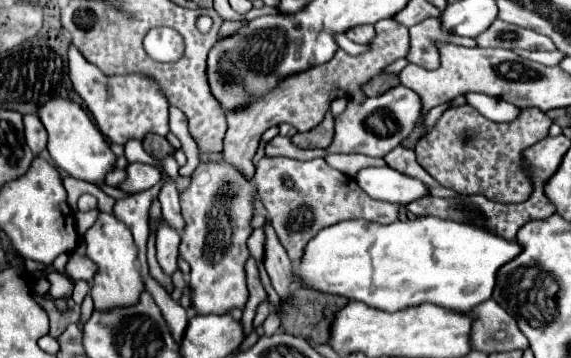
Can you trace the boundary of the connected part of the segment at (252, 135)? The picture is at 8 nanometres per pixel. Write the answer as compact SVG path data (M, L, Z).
M387 18L377 22L377 34L371 42L371 50L361 56L349 56L343 50L335 54L335 58L323 66L313 66L311 70L305 70L303 74L295 74L291 78L285 78L271 94L259 98L255 106L247 106L241 110L233 110L227 114L227 134L223 140L223 160L233 166L239 174L243 174L247 180L253 180L255 166L253 156L257 152L261 134L277 126L281 122L295 126L299 132L307 132L323 122L329 106L337 98L345 98L347 102L365 102L367 94L363 92L363 86L377 74L381 74L389 64L393 64L399 58L407 58L409 54L409 32L405 26L399 26L395 20Z

